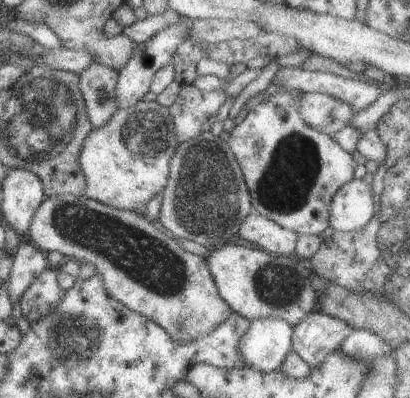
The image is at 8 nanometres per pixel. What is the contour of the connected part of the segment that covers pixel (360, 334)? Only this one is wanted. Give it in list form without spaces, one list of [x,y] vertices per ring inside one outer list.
[[[353,329],[340,343],[340,352],[352,360],[369,361],[374,356],[386,356],[393,349],[374,332],[366,329]]]

